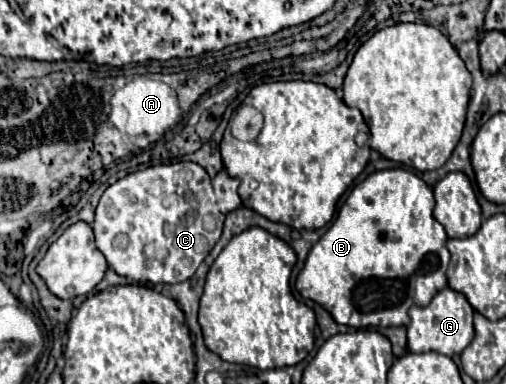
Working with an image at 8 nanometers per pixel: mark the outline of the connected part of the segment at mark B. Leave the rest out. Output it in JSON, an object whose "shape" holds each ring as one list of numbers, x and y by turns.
{"shape":[[384,169,368,175,348,195,332,227,310,249,304,269,296,277,296,291,322,305,336,323,350,327,406,327,412,305,426,307,432,297,446,287,446,269,450,253,446,249,446,231,432,217,432,189,406,169]]}

